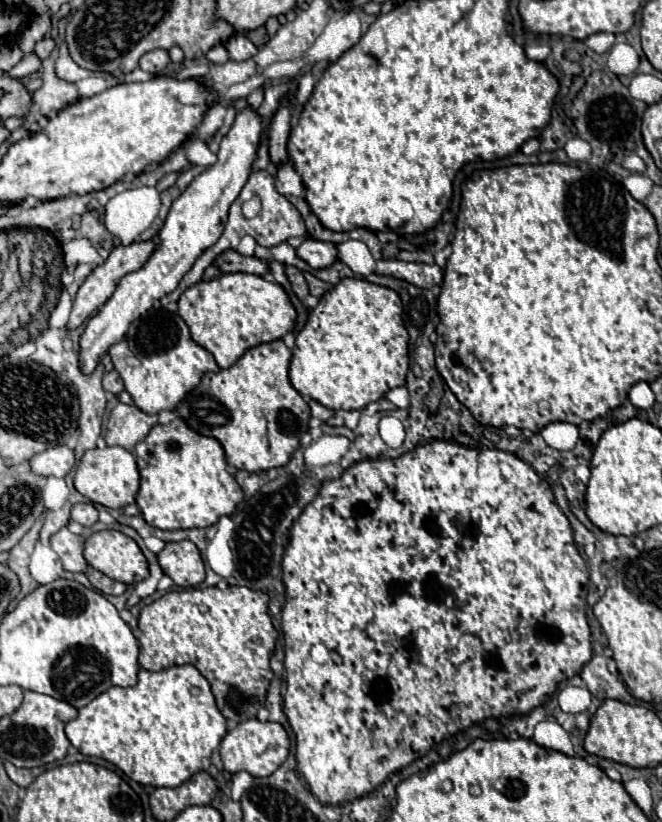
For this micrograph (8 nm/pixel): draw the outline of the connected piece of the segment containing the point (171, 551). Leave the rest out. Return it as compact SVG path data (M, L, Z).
M191 541L167 543L157 555L159 565L179 587L195 587L205 579L205 565L199 549Z

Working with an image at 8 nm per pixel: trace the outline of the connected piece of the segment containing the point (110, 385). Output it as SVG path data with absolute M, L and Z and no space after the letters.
M115 369L105 373L105 377L103 377L103 387L105 387L105 391L111 391L111 393L121 393L121 391L125 389L123 379L119 377L119 373L117 373Z

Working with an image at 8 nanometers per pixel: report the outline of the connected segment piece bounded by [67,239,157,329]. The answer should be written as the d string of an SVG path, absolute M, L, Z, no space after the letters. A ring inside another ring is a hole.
M147 239L147 241L135 241L131 245L117 245L111 255L105 259L103 265L97 265L91 275L85 279L85 283L79 287L79 293L73 301L73 309L71 309L71 317L69 317L69 323L67 327L69 329L75 329L79 327L87 317L91 317L95 313L95 309L99 309L99 305L103 305L115 291L117 283L121 281L121 277L125 277L127 273L131 271L137 271L145 265L145 261L149 259L149 255L157 249L157 243L153 239Z

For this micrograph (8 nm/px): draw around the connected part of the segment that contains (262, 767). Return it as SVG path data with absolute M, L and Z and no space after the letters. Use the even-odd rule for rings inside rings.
M247 719L239 723L235 729L227 731L227 735L221 739L219 753L227 773L247 771L253 777L265 777L271 775L287 759L289 747L291 747L289 735L279 723L271 723L271 721L261 723L259 719Z

